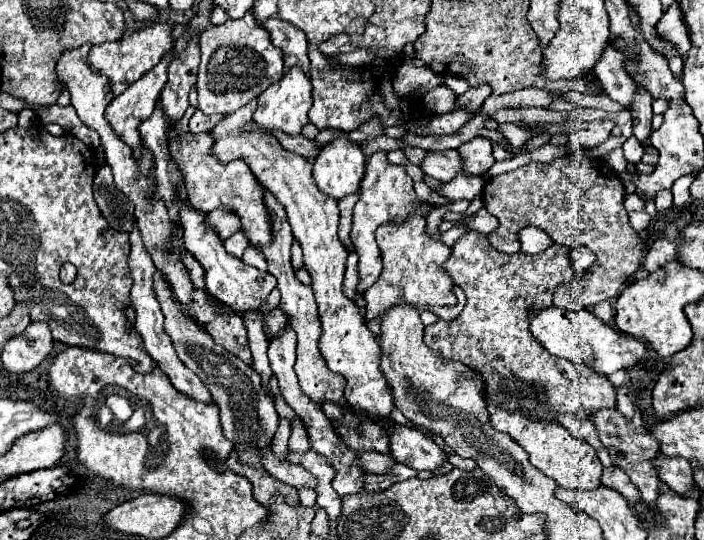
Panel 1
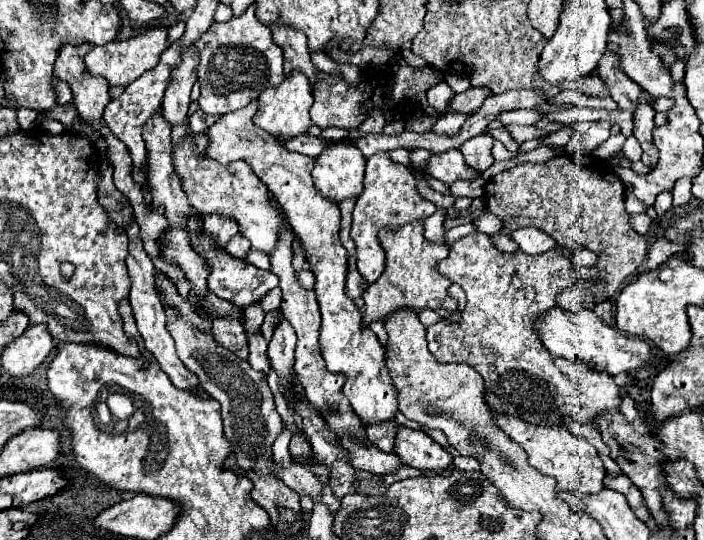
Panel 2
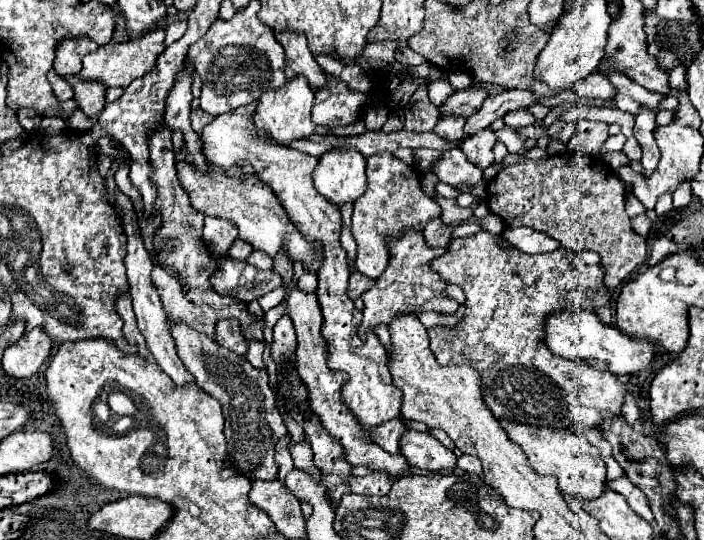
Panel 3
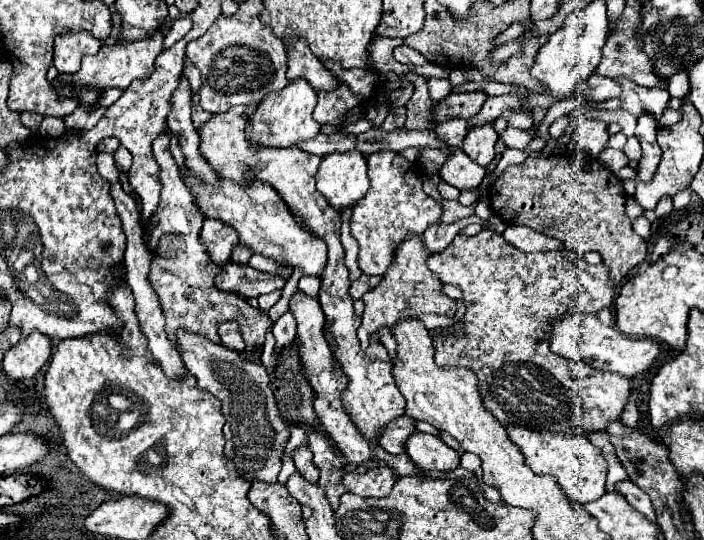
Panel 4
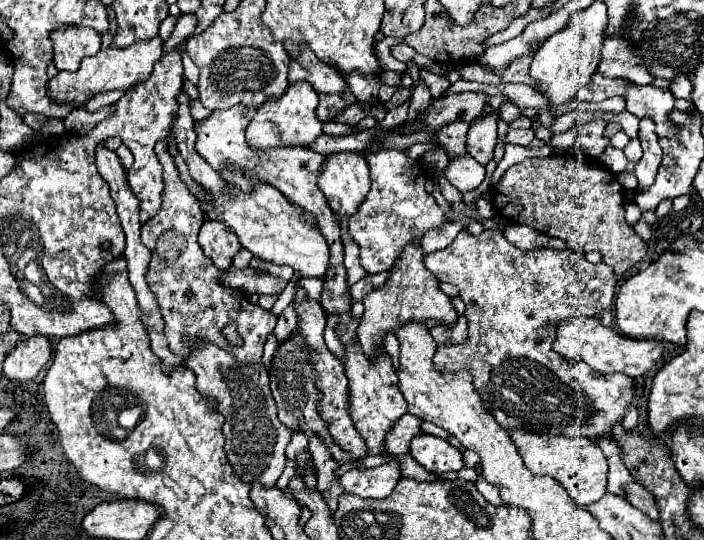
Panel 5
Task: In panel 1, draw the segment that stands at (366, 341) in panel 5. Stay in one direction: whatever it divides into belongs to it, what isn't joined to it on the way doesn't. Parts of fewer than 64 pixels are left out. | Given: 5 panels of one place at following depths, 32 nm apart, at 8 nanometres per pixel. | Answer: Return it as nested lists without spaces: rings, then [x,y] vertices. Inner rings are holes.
[[[414,216],[402,224],[386,224],[376,230],[376,242],[382,250],[384,268],[378,278],[362,296],[366,300],[364,320],[380,318],[386,314],[390,306],[410,304],[414,308],[424,306],[456,306],[456,296],[452,294],[454,282],[442,270],[442,262],[448,260],[450,248],[438,240],[426,236],[426,220],[422,216]]]

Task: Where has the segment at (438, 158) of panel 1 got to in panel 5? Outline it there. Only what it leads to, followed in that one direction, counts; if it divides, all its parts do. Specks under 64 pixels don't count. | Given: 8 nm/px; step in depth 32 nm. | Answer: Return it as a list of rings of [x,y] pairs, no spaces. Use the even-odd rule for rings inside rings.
[[[460,156],[448,164],[446,178],[460,192],[472,192],[484,180],[484,166],[480,162],[474,162],[474,158],[470,158],[470,156]]]

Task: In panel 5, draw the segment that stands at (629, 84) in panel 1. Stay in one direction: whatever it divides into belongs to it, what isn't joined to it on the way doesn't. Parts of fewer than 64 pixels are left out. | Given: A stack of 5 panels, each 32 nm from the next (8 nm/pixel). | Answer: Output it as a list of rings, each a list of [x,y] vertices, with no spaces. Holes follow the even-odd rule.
[[[632,86],[632,88],[626,90],[624,98],[626,98],[626,110],[628,112],[636,114],[638,118],[654,120],[658,136],[670,138],[670,134],[678,134],[678,124],[670,122],[670,112],[674,110],[674,102],[676,102],[676,98],[672,96],[670,90],[660,90],[660,88],[654,88],[654,86]]]

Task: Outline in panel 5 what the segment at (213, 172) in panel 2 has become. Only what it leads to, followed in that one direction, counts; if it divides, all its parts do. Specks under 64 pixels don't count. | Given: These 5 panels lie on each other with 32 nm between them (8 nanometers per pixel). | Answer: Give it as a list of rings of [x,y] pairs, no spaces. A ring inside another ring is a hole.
[[[230,184],[230,194],[232,196],[226,194],[220,198],[210,196],[214,202],[214,210],[210,210],[212,220],[220,220],[232,228],[240,244],[254,256],[270,264],[290,266],[294,272],[300,272],[302,278],[326,280],[326,270],[330,268],[330,248],[312,214],[304,212],[300,206],[294,206],[278,188],[268,184],[260,184],[250,194]]]

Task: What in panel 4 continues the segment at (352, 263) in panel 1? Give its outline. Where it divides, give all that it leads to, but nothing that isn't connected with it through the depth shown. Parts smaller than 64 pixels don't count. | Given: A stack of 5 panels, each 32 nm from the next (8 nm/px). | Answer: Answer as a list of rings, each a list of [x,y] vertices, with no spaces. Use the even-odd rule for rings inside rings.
[[[362,274],[354,284],[350,284],[350,296],[354,300],[360,300],[366,292],[376,288],[378,282],[382,282],[382,276],[366,276],[366,274]]]

